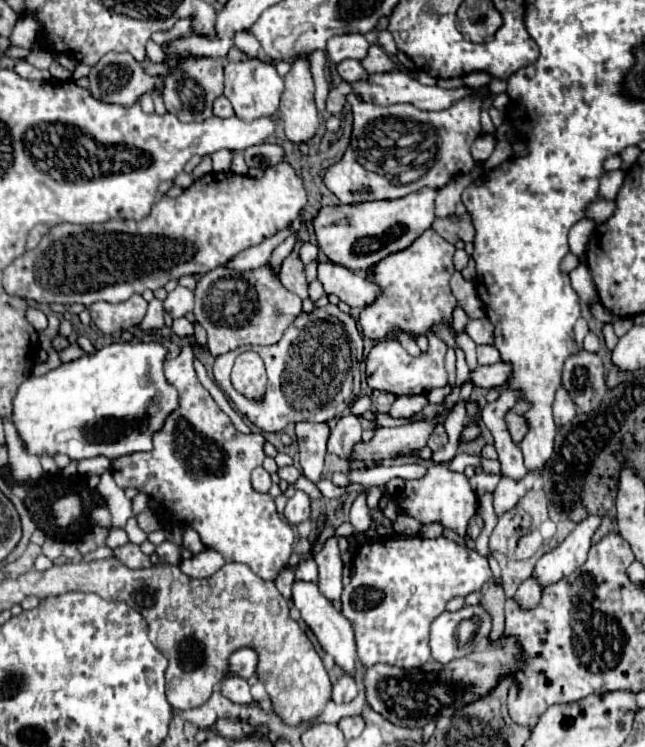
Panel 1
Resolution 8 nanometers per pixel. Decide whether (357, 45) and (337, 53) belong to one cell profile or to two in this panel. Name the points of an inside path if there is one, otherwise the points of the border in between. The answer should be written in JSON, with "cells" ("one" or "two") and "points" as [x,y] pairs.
{"cells":"one","points":[[345,52]]}

